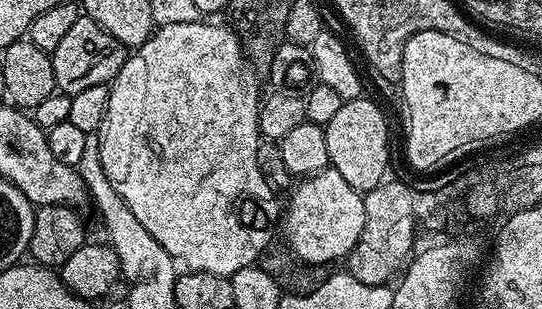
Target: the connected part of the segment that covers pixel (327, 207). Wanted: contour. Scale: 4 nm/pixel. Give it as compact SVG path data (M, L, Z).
M330 166L313 176L300 179L290 193L291 205L286 205L281 228L287 231L286 247L307 264L330 265L331 260L347 258L358 244L365 225L363 196L337 170Z

